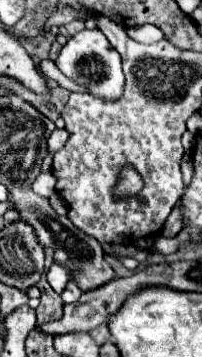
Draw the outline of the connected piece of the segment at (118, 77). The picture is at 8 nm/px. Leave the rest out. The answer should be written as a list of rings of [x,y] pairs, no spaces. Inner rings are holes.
[[[82,30],[76,32],[60,50],[58,58],[56,58],[56,66],[58,70],[72,78],[76,84],[90,88],[88,92],[94,94],[96,98],[104,98],[104,100],[116,100],[116,90],[124,88],[124,74],[122,74],[122,60],[120,54],[110,46],[108,38],[98,30]]]

